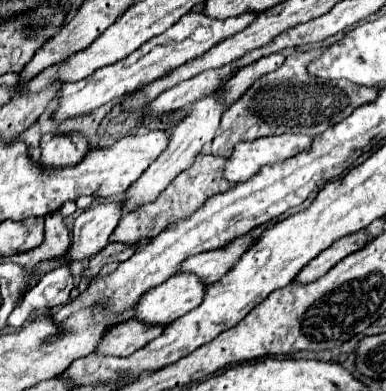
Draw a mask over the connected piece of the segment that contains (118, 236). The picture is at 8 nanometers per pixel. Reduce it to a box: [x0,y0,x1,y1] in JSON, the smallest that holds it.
[110,153,230,245]

